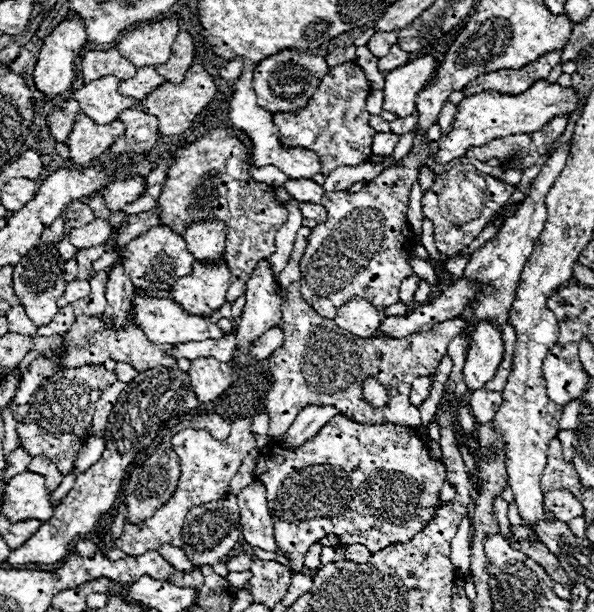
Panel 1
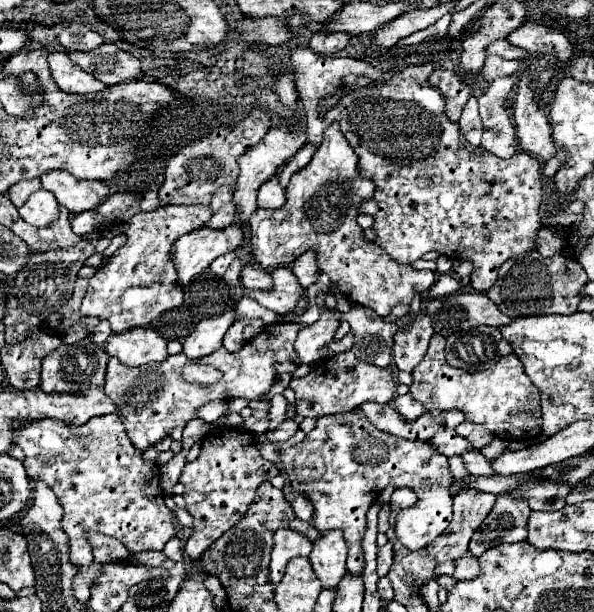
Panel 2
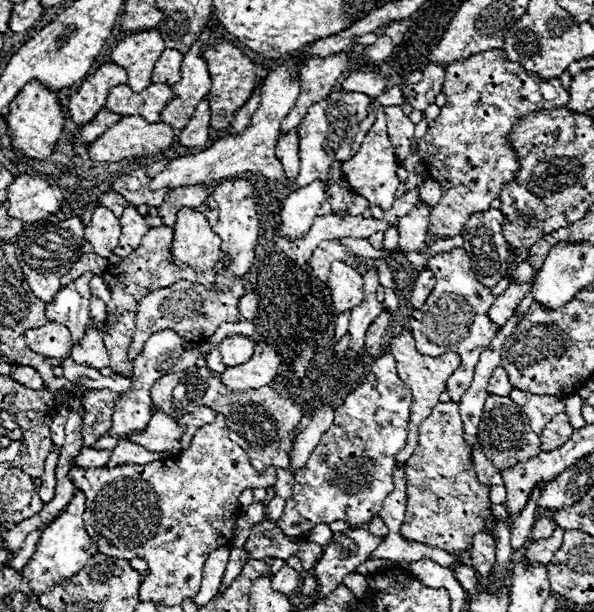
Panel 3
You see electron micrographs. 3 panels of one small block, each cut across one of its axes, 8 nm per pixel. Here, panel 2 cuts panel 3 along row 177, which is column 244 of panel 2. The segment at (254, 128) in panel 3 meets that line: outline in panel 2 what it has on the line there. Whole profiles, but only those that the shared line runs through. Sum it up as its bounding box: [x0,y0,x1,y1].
[234,126,306,290]

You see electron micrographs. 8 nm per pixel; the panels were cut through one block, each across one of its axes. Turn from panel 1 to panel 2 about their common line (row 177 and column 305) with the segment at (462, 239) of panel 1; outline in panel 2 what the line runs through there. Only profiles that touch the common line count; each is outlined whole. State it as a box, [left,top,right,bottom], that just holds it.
[282,410,452,576]

